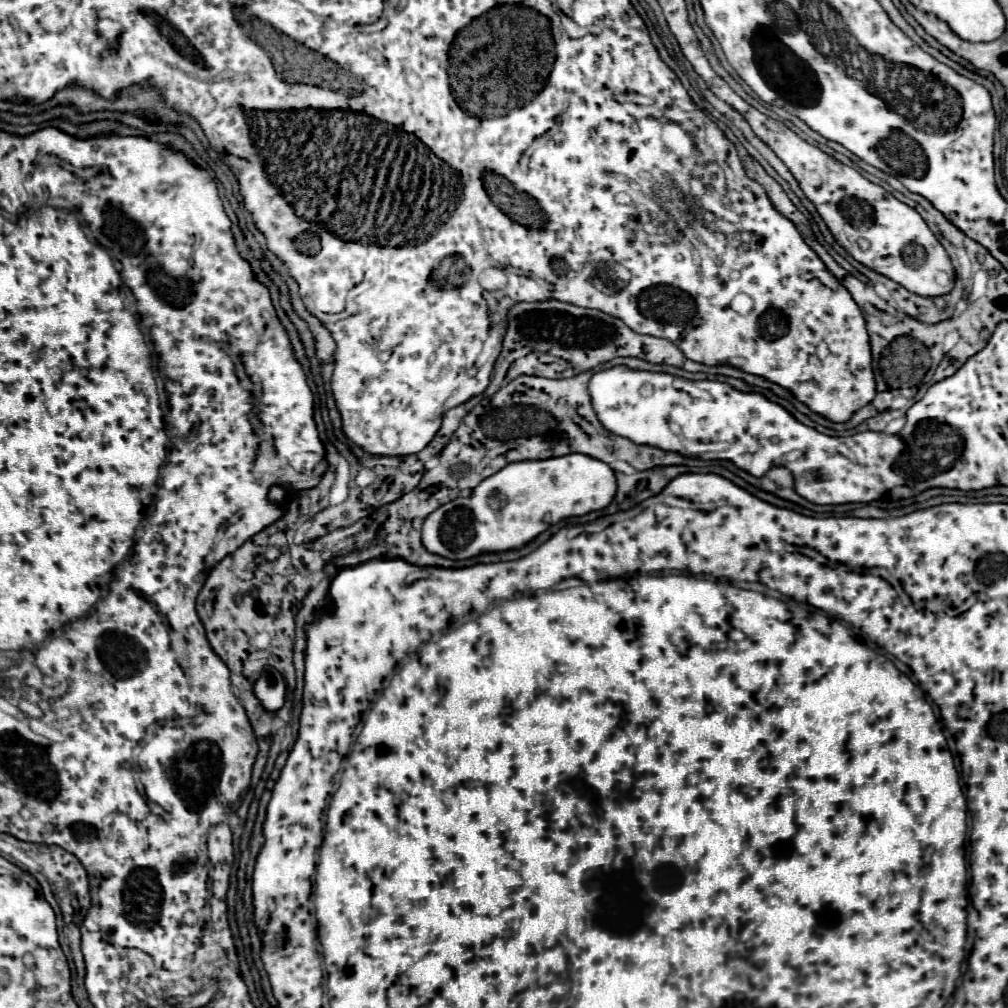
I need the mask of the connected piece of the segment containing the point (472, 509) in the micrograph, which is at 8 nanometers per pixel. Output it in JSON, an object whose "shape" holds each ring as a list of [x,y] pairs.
{"shape":[[[571,453],[545,461],[509,463],[481,481],[469,495],[461,495],[423,523],[423,545],[429,553],[463,561],[491,551],[521,549],[551,523],[605,509],[617,493],[613,469],[589,455]]]}

